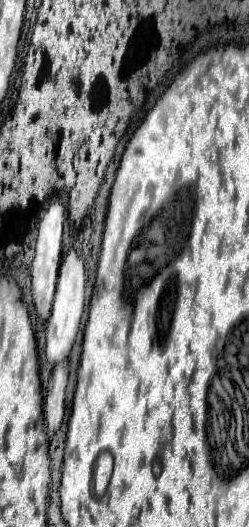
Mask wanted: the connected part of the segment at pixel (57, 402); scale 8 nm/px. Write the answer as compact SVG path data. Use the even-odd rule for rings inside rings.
M61 362L55 366L51 378L49 378L49 386L47 386L47 394L45 394L45 424L47 424L47 432L55 434L65 418L65 388L67 388L67 378L69 378L69 366L67 362Z

